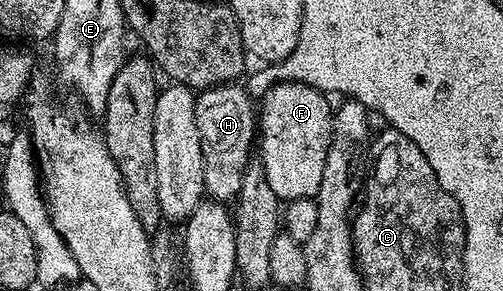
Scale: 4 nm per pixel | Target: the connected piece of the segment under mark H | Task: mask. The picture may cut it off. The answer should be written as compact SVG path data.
M232 82L202 89L195 100L194 118L201 137L202 168L205 170L203 187L210 199L220 202L232 201L240 192L241 180L244 178L247 165L251 162L257 136L257 112L254 103L251 104L248 94L239 86L241 85Z

